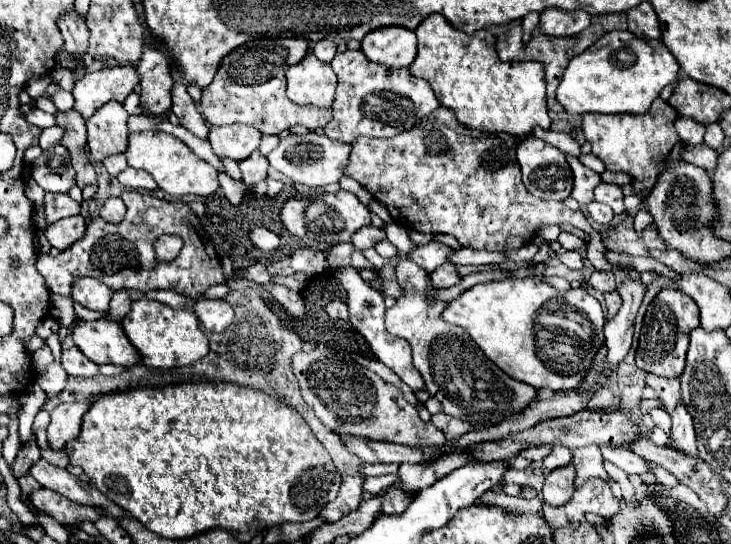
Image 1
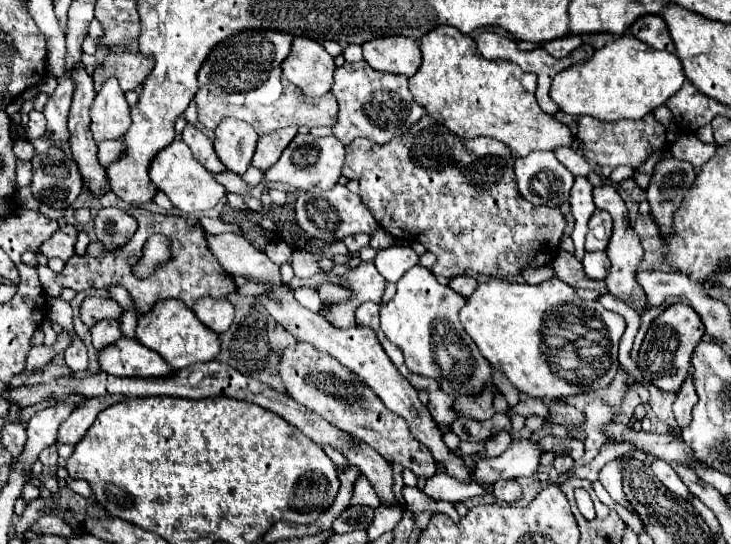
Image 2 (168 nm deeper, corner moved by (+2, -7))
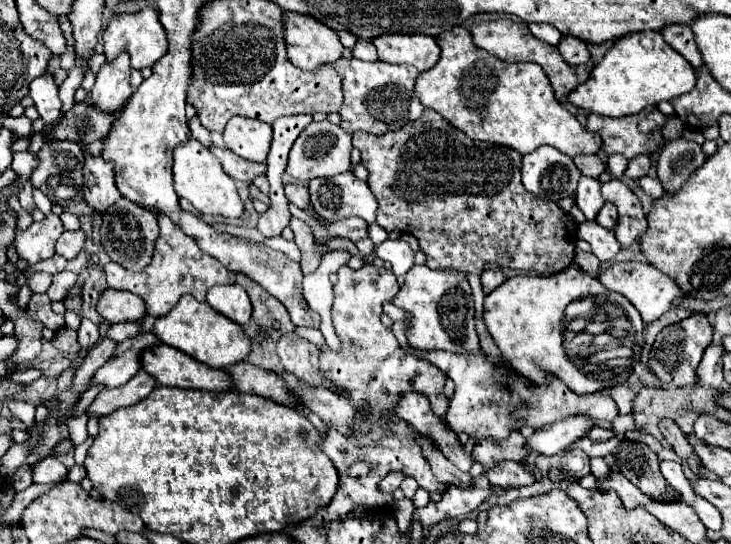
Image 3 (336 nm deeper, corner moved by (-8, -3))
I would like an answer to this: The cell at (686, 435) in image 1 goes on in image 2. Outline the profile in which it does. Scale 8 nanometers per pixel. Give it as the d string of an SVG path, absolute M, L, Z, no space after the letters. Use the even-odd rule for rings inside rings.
M687 377L685 383L681 385L679 393L677 393L675 403L673 403L673 415L675 415L677 427L683 429L683 427L689 425L689 421L691 421L691 409L693 409L695 403L697 403L697 393L693 391L693 383Z

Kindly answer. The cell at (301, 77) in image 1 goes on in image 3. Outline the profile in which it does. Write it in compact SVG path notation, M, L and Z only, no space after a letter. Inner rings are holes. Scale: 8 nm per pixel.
M283 11L283 39L291 63L305 71L315 71L323 63L335 63L343 51L337 31L311 15L295 11Z

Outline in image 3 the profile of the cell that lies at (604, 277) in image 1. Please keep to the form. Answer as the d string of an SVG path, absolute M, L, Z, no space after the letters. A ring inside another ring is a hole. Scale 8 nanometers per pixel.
M595 221L581 223L577 227L577 235L579 239L585 239L591 245L593 255L601 261L611 261L617 255L617 251L621 249L619 241L615 239L615 233L611 229L597 225Z

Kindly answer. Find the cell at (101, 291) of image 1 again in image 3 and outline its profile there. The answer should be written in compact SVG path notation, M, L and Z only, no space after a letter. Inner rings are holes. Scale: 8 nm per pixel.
M107 289L101 295L97 309L111 323L141 321L147 315L147 307L141 297L137 297L129 291L117 291L117 289Z

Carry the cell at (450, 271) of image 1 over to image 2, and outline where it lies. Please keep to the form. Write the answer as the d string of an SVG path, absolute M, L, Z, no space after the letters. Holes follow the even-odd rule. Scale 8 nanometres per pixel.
M457 275L457 277L451 277L451 279L449 279L449 287L451 287L453 291L457 291L459 295L469 297L469 295L475 291L477 281L475 281L473 277L469 277L469 275Z

